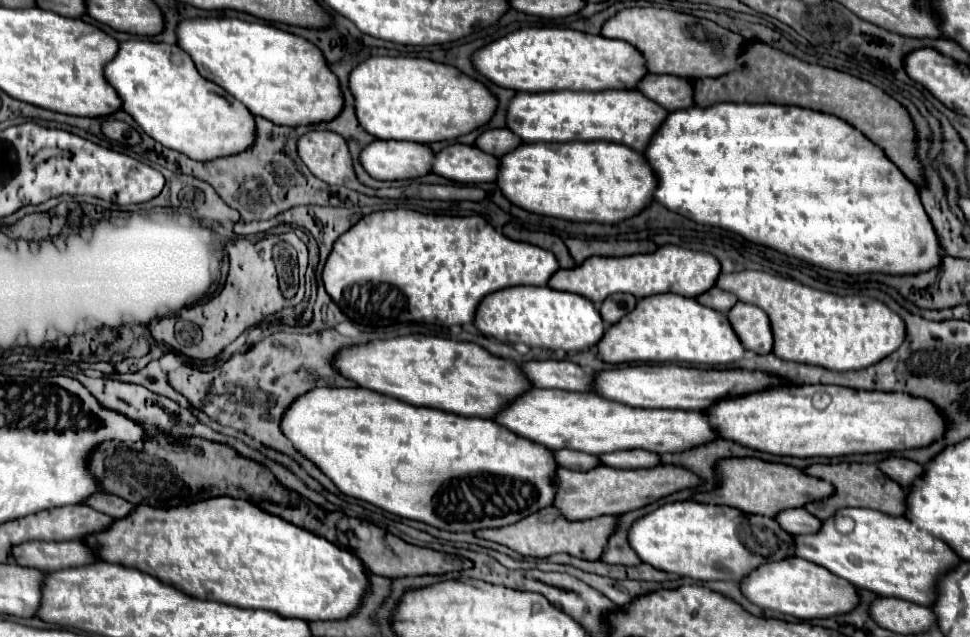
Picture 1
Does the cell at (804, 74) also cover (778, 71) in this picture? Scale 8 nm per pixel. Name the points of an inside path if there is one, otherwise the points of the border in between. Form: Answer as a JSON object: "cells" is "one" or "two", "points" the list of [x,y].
{"cells":"one","points":[[793,66]]}

